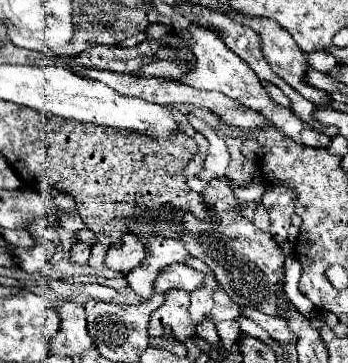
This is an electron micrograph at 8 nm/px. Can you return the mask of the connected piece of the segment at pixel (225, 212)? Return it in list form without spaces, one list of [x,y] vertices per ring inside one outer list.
[[[210,180],[202,196],[210,204],[212,218],[198,224],[194,216],[188,213],[184,215],[184,227],[188,232],[182,235],[182,242],[186,244],[186,250],[190,250],[196,258],[204,260],[212,268],[218,284],[236,304],[254,306],[260,312],[276,316],[278,296],[282,292],[280,282],[284,280],[284,260],[286,260],[280,246],[274,242],[270,234],[262,232],[234,210],[236,198],[227,181]]]

